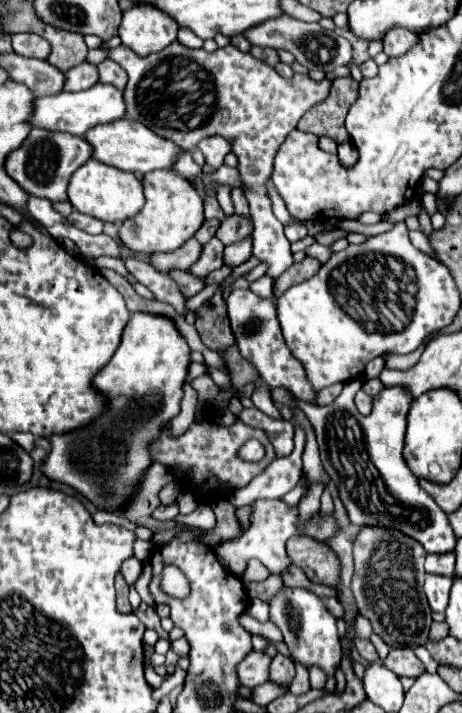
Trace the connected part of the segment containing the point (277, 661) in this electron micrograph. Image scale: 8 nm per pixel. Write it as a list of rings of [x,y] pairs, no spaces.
[[[278,653],[270,665],[270,679],[278,683],[290,683],[294,679],[294,661]]]

